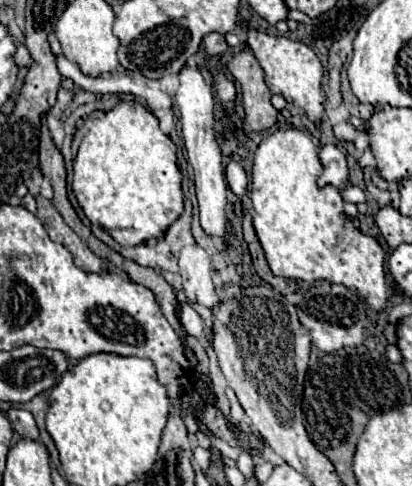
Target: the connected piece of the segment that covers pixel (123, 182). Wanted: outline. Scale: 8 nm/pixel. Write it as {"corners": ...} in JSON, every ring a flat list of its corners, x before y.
{"corners":[[122,101,110,111,96,111,78,127,74,141,72,191,92,225,104,227,120,245,138,245,148,237,162,235,184,211,180,169,176,165,176,145,160,131,158,119,136,101]]}

